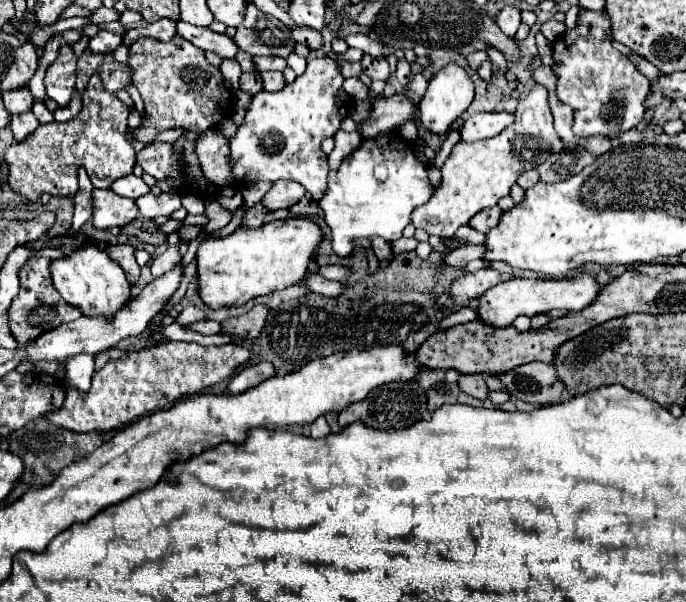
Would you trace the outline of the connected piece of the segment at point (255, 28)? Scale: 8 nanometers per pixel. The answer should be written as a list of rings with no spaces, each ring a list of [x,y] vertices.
[[[247,5],[245,19],[237,27],[233,41],[249,55],[289,57],[295,49],[291,31],[275,17],[261,13],[255,5]]]

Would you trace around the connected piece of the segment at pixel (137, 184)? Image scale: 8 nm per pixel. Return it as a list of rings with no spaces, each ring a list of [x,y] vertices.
[[[127,175],[127,177],[121,177],[113,183],[111,187],[117,195],[121,197],[129,197],[129,199],[137,199],[145,193],[149,193],[151,189],[145,185],[145,181],[141,177],[135,177],[135,175]]]

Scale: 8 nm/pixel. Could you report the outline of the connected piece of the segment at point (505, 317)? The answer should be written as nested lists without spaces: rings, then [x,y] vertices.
[[[583,273],[573,279],[511,279],[507,283],[499,283],[497,287],[491,287],[487,293],[479,297],[477,315],[483,323],[491,327],[509,327],[519,315],[535,317],[539,313],[549,313],[553,309],[565,309],[565,311],[581,311],[593,299],[599,295],[599,283],[595,277]]]

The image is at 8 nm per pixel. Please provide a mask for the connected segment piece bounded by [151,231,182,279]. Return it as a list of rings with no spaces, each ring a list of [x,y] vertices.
[[[177,231],[167,236],[167,240],[169,242],[167,251],[162,255],[157,256],[152,262],[151,273],[154,279],[161,277],[161,275],[171,270],[181,261],[182,256],[180,255],[179,248],[177,247],[179,239]]]

